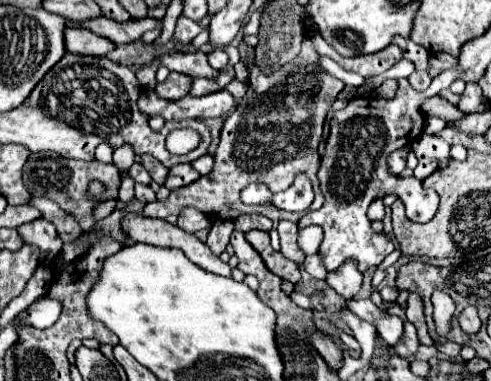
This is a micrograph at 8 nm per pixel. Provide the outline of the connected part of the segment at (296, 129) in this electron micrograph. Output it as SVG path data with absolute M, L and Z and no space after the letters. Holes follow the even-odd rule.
M309 35L303 37L301 53L295 57L295 61L287 63L283 69L273 73L261 73L261 69L255 65L255 57L247 57L249 61L249 89L245 97L239 101L237 109L227 117L221 141L215 153L215 167L209 175L197 179L193 185L187 185L185 189L171 191L165 201L153 201L145 207L143 215L151 219L163 219L167 223L175 223L177 215L185 207L195 207L203 213L217 215L221 219L237 219L241 213L257 213L265 215L271 221L299 221L305 213L315 211L323 205L323 193L319 189L317 181L317 169L321 163L321 157L317 153L325 117L331 109L331 103L337 99L341 89L345 87L343 81L331 77L319 63L319 53L313 47L313 41ZM297 173L307 173L313 181L315 189L315 201L309 209L301 213L291 213L277 209L273 205L243 205L239 193L249 183L281 183L281 191L291 185L291 179L295 179Z

